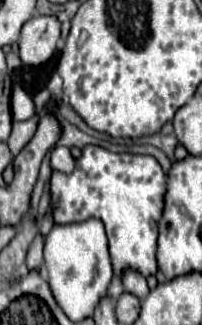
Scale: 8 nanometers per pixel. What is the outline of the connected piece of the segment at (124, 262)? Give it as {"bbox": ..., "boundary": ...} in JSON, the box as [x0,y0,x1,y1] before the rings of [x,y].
{"bbox":[50,146,166,276],"boundary":[[[84,146],[72,174],[52,172],[50,190],[56,224],[82,222],[88,218],[100,218],[104,222],[116,276],[122,276],[124,268],[134,268],[144,276],[156,274],[156,236],[164,210],[166,172],[154,156],[116,154],[102,146]]]}

